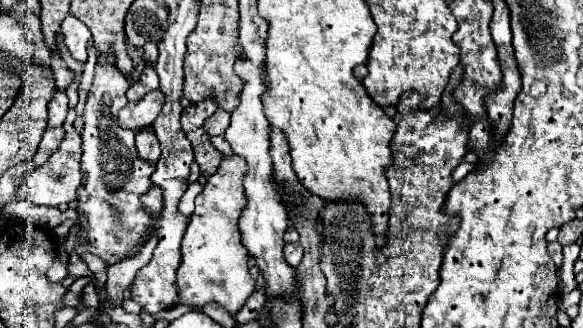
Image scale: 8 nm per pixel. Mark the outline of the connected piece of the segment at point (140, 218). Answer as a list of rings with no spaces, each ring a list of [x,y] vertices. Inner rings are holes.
[[[101,53],[95,67],[93,89],[89,93],[83,111],[83,119],[85,119],[85,129],[81,133],[83,183],[79,187],[77,211],[89,247],[79,247],[77,255],[89,251],[99,255],[107,265],[129,257],[133,249],[149,233],[147,227],[151,223],[149,215],[143,211],[143,205],[139,203],[139,197],[151,187],[151,173],[155,169],[155,163],[141,161],[137,157],[135,141],[133,141],[135,131],[121,129],[121,125],[117,125],[117,113],[129,103],[125,97],[129,85],[131,85],[129,79],[117,71],[113,57]],[[111,207],[121,211],[119,219],[115,217]]]

